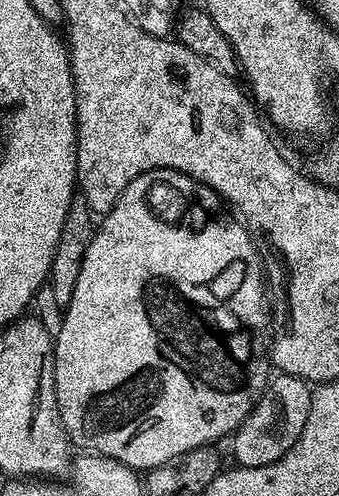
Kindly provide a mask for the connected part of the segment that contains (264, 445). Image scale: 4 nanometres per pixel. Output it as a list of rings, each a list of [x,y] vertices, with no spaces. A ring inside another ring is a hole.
[[[274,375],[265,385],[265,392],[257,400],[256,406],[231,437],[231,449],[238,459],[238,465],[254,468],[281,460],[283,454],[295,446],[299,434],[303,434],[303,426],[307,426],[312,397],[310,385],[298,376]]]

